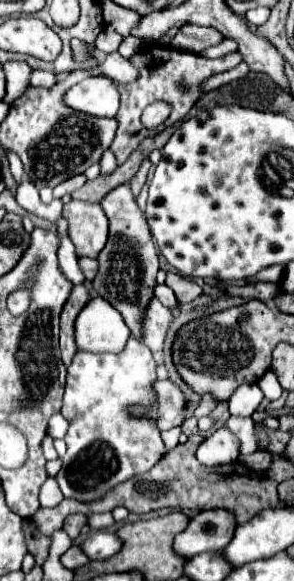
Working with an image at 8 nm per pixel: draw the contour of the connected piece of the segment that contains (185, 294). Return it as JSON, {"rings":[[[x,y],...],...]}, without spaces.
{"rings":[[[166,273],[166,285],[172,287],[172,291],[178,295],[180,303],[190,303],[194,301],[198,295],[202,295],[202,289],[196,281],[192,281],[190,277],[184,277],[180,273]]]}

